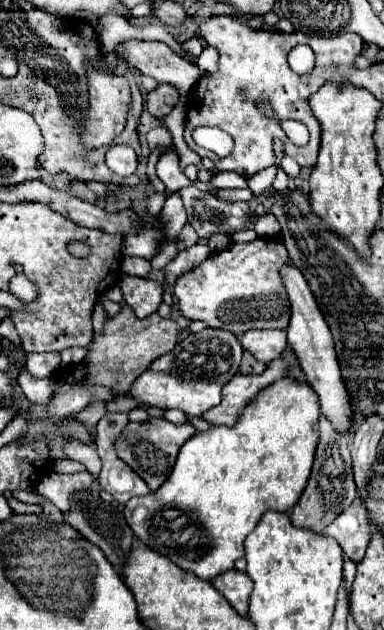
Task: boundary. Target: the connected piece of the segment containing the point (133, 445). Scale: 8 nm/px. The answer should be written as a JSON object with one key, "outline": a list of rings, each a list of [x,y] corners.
{"outline":[[[150,417],[146,423],[128,423],[122,435],[116,439],[116,453],[118,457],[128,463],[134,473],[138,473],[146,485],[156,491],[168,477],[174,467],[176,455],[180,447],[196,433],[192,425],[174,425],[164,417]]]}

